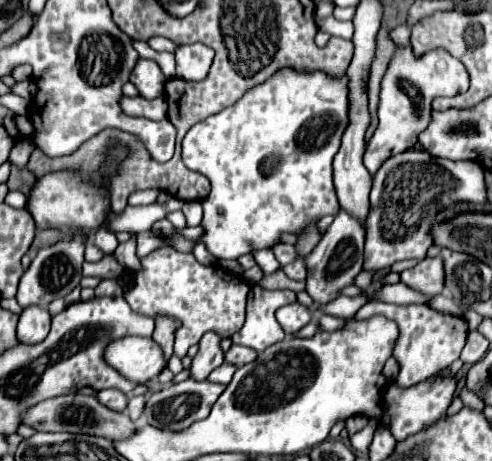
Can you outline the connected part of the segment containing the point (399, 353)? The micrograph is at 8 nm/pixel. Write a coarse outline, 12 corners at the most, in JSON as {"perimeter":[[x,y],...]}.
{"perimeter":[[370,301],[355,319],[399,327],[395,383],[417,385],[459,359],[465,319],[424,304]]}

